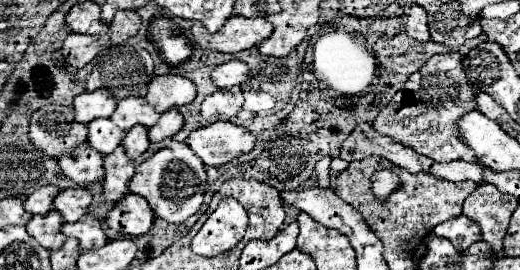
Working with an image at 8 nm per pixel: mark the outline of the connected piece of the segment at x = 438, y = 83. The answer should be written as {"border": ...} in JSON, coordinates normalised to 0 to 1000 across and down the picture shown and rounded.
{"border":[[[848,196],[821,219],[821,233],[798,263],[775,315],[771,337],[760,344],[752,381],[729,411],[717,448],[717,478],[744,507],[806,507],[806,544],[833,544],[833,515],[848,515],[852,537],[844,559],[863,574],[863,596],[913,596],[913,574],[890,522],[883,522],[879,441],[913,404],[913,344],[902,315],[883,196]]]}

